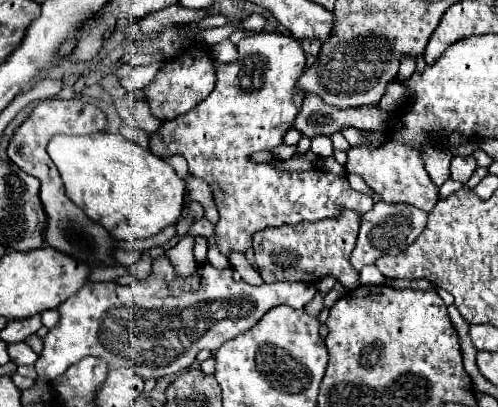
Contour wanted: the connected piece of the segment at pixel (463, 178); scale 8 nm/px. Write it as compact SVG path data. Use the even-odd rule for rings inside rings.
M455 156L451 162L451 180L467 184L467 180L471 178L475 168L477 168L477 164L471 156Z

